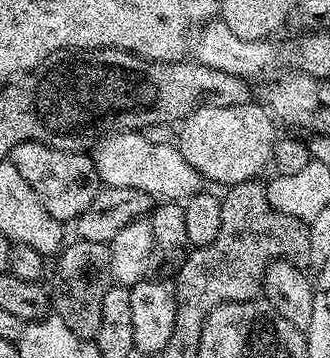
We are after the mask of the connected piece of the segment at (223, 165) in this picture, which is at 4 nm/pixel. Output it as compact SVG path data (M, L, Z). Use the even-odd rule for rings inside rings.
M248 101L244 105L220 105L219 107L201 107L196 109L187 119L181 120L176 131L176 146L179 153L202 175L203 180L214 183L248 183L259 178L262 170L271 166L270 158L274 148L276 132L275 120L269 110L261 102Z

